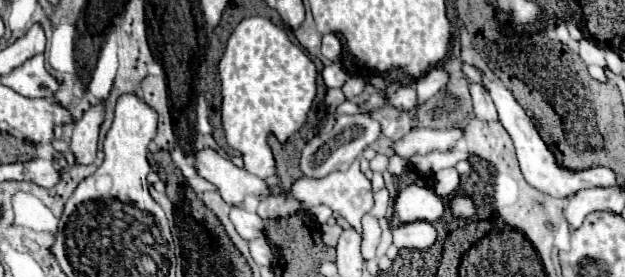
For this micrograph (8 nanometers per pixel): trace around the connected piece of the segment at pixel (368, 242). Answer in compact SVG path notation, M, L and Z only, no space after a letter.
M366 214L362 218L362 254L364 258L374 258L380 236L382 236L382 228L380 228L378 218L374 218L372 214Z

